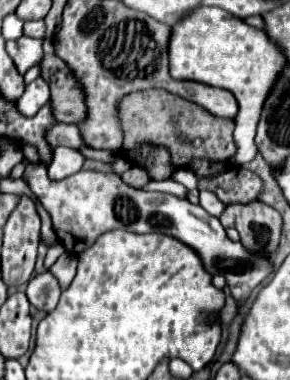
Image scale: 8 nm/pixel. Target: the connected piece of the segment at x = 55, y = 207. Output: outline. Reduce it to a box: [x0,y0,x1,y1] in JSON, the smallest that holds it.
[23,163,273,303]

